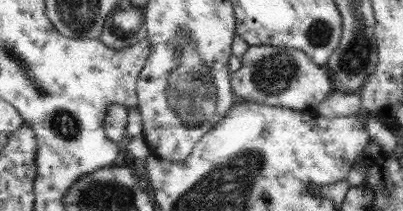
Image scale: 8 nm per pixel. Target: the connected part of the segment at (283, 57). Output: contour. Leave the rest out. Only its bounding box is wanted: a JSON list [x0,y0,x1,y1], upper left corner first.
[231,45,336,111]

